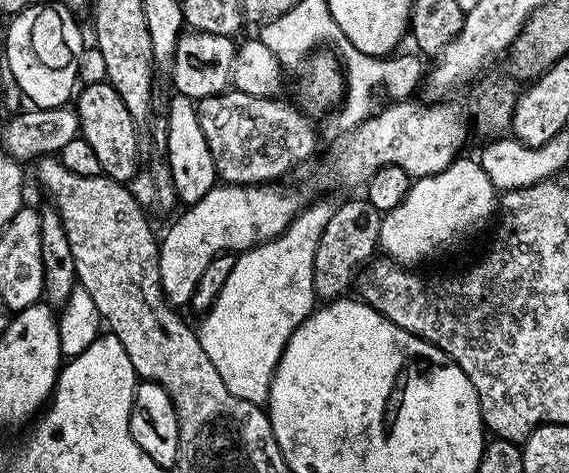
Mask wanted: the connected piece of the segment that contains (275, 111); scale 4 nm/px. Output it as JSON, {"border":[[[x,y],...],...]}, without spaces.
{"border":[[[229,89],[197,102],[199,125],[210,148],[217,176],[225,184],[275,184],[315,153],[315,129],[298,108],[282,100]]]}

